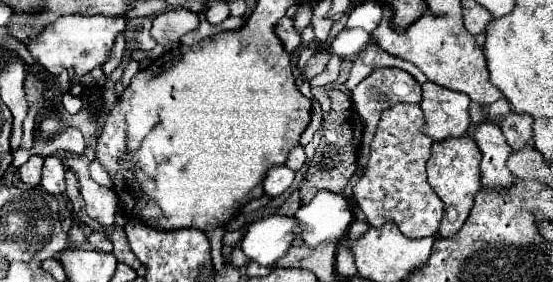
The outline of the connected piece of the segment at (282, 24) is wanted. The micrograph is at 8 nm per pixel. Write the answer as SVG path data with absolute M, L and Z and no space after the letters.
M283 16L283 18L279 20L279 24L275 24L275 34L279 36L281 44L285 46L285 50L287 50L289 54L291 54L291 52L299 46L299 42L301 42L301 34L293 28L291 18L287 18L287 16Z

